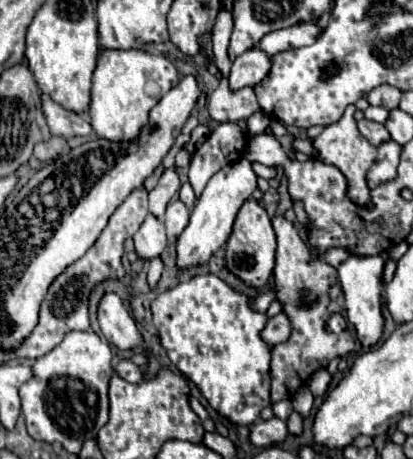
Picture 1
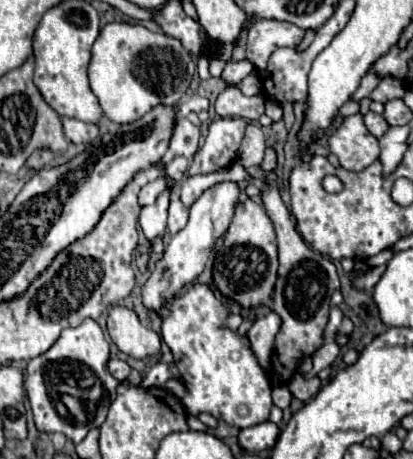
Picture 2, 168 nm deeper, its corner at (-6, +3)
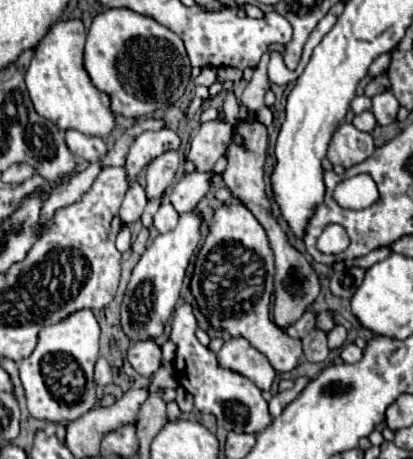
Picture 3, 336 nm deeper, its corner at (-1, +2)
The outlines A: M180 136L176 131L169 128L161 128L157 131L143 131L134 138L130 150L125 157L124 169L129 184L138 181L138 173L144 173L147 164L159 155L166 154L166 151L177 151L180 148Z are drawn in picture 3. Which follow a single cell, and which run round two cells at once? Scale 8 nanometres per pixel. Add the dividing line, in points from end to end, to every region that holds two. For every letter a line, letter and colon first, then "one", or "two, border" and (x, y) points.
A: one

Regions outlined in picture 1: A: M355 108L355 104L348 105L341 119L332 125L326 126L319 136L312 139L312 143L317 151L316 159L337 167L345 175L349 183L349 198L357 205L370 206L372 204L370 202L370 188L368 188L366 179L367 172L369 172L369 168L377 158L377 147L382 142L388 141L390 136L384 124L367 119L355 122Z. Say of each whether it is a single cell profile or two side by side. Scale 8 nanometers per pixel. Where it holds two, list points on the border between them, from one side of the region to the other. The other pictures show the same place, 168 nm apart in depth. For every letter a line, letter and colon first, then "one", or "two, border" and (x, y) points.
A: two, border (357, 122), (358, 130), (376, 148)

